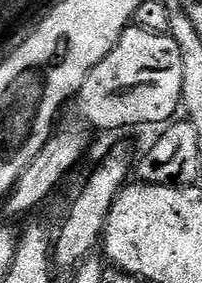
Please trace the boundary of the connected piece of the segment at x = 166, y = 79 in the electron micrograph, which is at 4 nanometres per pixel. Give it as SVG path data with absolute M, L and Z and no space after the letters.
M128 26L113 50L87 73L73 100L81 119L107 132L138 124L166 125L176 119L182 103L181 50L177 42L169 34L153 34L134 26Z

